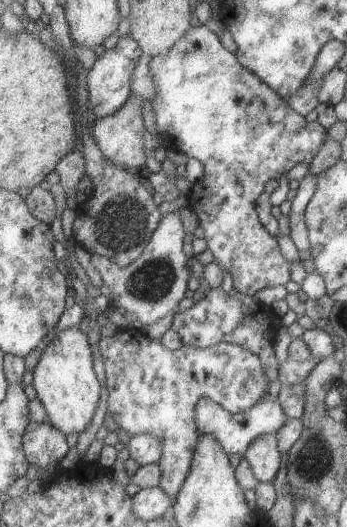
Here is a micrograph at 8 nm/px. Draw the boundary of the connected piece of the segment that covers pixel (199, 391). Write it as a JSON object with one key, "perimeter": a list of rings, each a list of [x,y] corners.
{"perimeter":[[[134,328],[119,329],[115,335],[100,338],[100,351],[103,357],[103,363],[105,365],[105,374],[107,377],[107,387],[108,387],[108,407],[107,414],[104,418],[104,425],[109,431],[120,431],[123,429],[131,434],[133,433],[145,433],[150,432],[157,435],[162,442],[162,455],[159,459],[159,464],[161,467],[161,480],[159,486],[165,491],[165,494],[169,495],[169,498],[173,499],[175,502],[175,497],[178,491],[180,491],[182,482],[185,480],[187,473],[189,472],[192,456],[199,440],[200,433],[197,429],[197,423],[195,420],[195,409],[200,398],[204,398],[206,393],[220,393],[220,399],[222,399],[222,407],[229,410],[231,414],[241,412],[242,410],[250,409],[266,392],[267,392],[267,379],[265,375],[264,365],[260,361],[258,355],[250,353],[246,348],[240,347],[236,344],[227,344],[226,342],[220,342],[215,346],[210,346],[209,348],[193,348],[190,346],[180,346],[174,351],[166,349],[161,340],[152,339],[145,333],[145,331],[136,331]]]}

